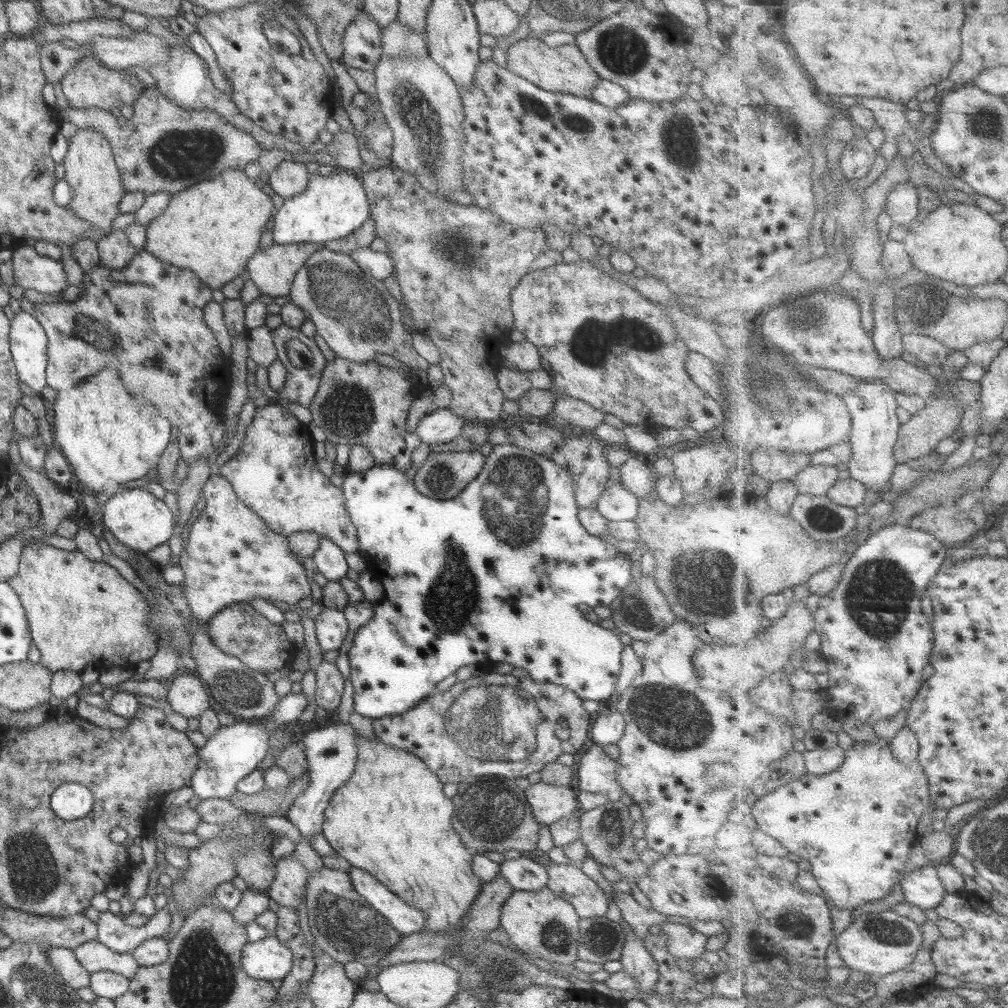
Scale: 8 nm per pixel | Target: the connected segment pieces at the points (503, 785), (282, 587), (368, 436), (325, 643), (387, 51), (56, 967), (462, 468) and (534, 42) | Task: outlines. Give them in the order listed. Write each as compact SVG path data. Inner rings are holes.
M488 774L472 776L459 783L458 792L452 798L455 811L451 823L472 853L536 850L539 830L543 825L531 813L524 791L514 781L505 776Z
M225 473L210 475L201 490L206 498L206 506L190 526L189 538L175 561L185 574L182 593L193 618L207 624L220 610L234 604L249 604L255 598L269 603L284 603L292 609L297 609L300 600L311 598L311 586L305 568L295 552L289 548L287 538L273 531L263 518L238 498Z
M334 357L321 370L321 379L315 398L309 407L312 422L325 432L329 442L334 444L361 444L375 457L375 464L387 464L405 471L412 464L411 452L404 443L405 426L412 402L421 386L417 385L403 370L384 366L374 360L358 364L354 361Z
M324 606L320 615L316 616L315 625L316 637L322 652L338 651L349 631L344 612Z
M395 19L388 26L382 28L381 41L383 55L396 56L427 56L429 50L426 36L422 32L416 32Z
M48 947L47 959L53 970L69 984L71 988L86 988L91 983L91 973L88 972L76 958L73 949Z
M443 452L430 453L426 462L417 470L413 479L414 486L418 492L422 492L424 496L430 498L438 498L438 500L450 500L456 494L462 492L469 482L472 482L485 463L485 456L476 452Z
M528 36L526 39L510 45L506 50L506 58L506 68L510 72L516 73L520 78L524 78L548 92L591 99L594 87L601 79L576 45L550 47L542 39Z

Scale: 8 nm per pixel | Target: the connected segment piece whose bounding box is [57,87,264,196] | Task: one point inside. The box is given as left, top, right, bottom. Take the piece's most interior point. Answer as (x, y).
(163, 148)

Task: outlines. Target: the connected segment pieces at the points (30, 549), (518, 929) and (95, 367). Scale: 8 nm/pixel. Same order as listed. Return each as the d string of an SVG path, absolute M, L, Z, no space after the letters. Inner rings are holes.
M30 544L24 546L21 550L19 569L16 576L7 580L10 587L16 592L20 602L25 610L26 620L30 627L31 641L38 647L40 651L40 665L44 665L44 668L50 670L52 673L59 671L71 671L74 673L82 674L84 669L88 664L95 666L96 670L100 668L105 668L108 670L112 666L118 666L122 668L128 668L131 664L138 664L141 661L150 661L155 654L158 652L157 638L154 637L154 633L150 631L150 606L149 602L146 600L144 594L139 590L134 588L134 586L126 581L120 575L120 572L116 568L112 568L109 564L104 561L96 562L90 560L87 556L84 556L78 549L75 551L68 551L63 549L58 549L50 545L38 546L36 544Z
M545 887L538 892L515 890L502 905L500 925L522 954L543 958L550 964L559 962L569 965L578 959L576 944L580 919L569 902Z
M139 251L133 260L128 262L128 266L124 268L113 269L100 264L84 272L82 283L79 287L83 288L83 291L77 300L62 301L55 303L54 306L42 305L41 303L33 303L28 306L34 318L44 327L47 334L47 369L45 370L47 385L58 392L70 390L70 388L84 382L89 376L94 376L105 368L115 366L123 382L124 389L132 394L132 396L139 398L139 400L146 404L151 404L156 410L159 410L170 421L171 426L174 426L178 430L178 448L180 449L181 458L189 464L189 467L197 458L210 456L220 446L225 432L224 420L220 421L220 417L224 416L220 416L217 410L219 410L223 398L228 395L230 387L228 369L230 362L226 361L223 357L214 332L212 332L204 321L204 306L209 302L213 302L212 288L204 284L192 270L164 263L147 251Z

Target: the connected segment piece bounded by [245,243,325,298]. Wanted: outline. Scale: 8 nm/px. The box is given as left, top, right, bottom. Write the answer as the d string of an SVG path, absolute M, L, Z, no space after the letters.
M274 243L268 248L259 248L246 264L246 277L256 284L261 295L274 298L286 296L290 292L296 273L314 252L324 247L311 243Z

